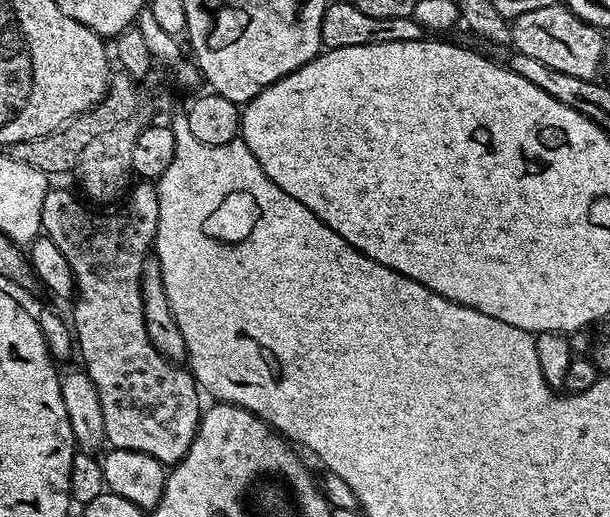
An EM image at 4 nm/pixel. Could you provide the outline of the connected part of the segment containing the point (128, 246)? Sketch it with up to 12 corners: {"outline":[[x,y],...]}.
{"outline":[[153,181],[126,206],[47,189],[107,443],[173,468],[203,407],[148,340]]}

